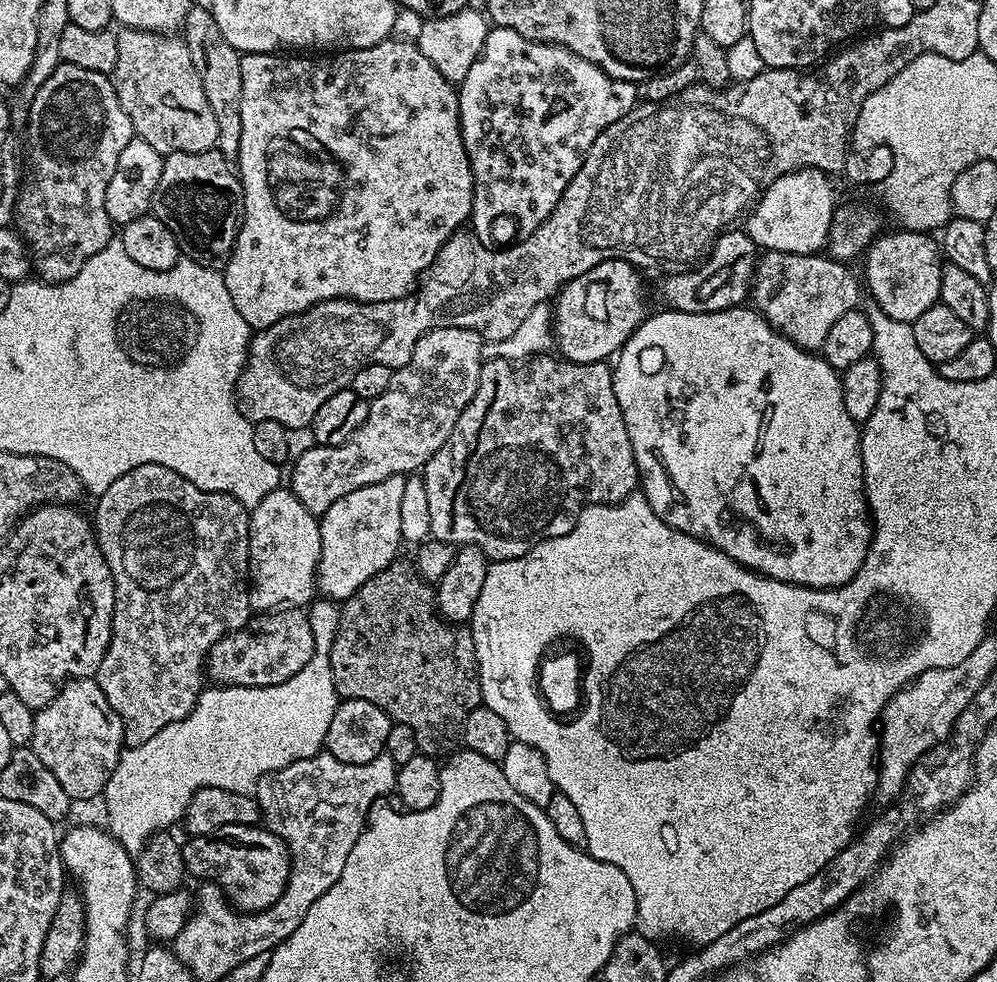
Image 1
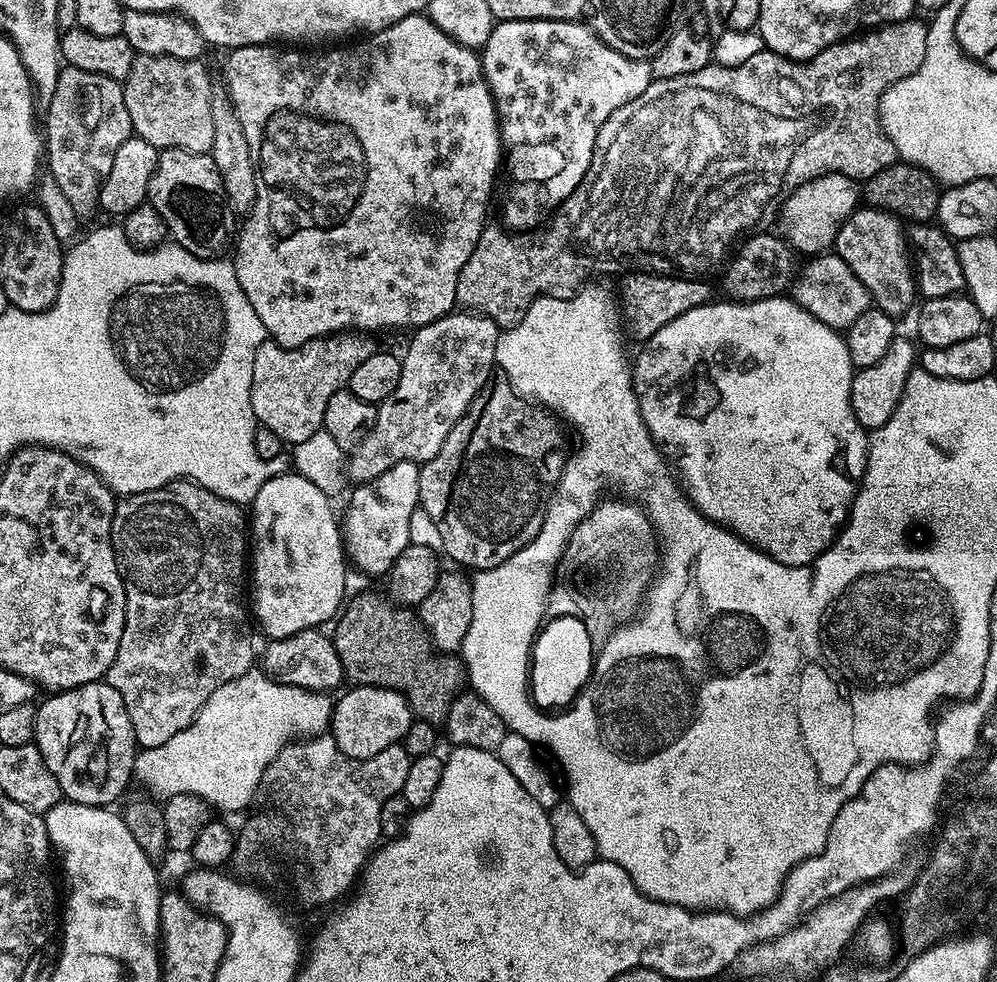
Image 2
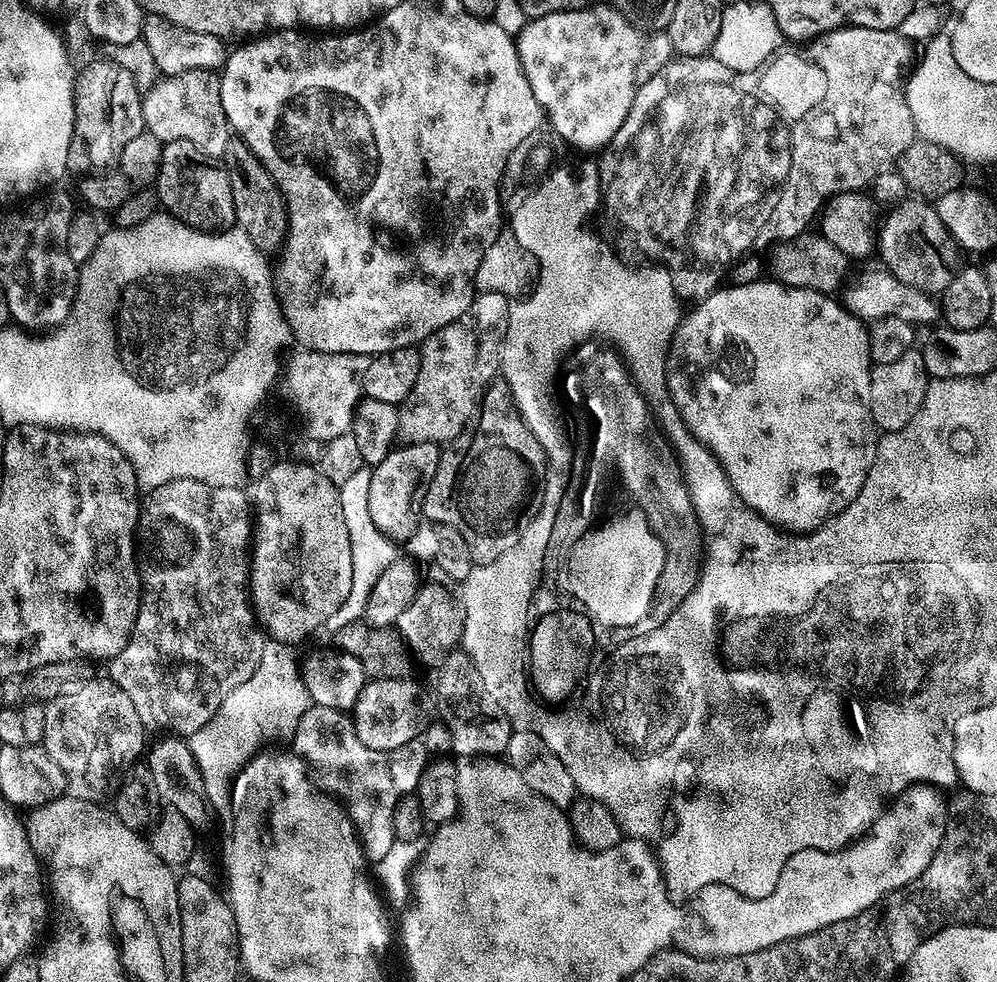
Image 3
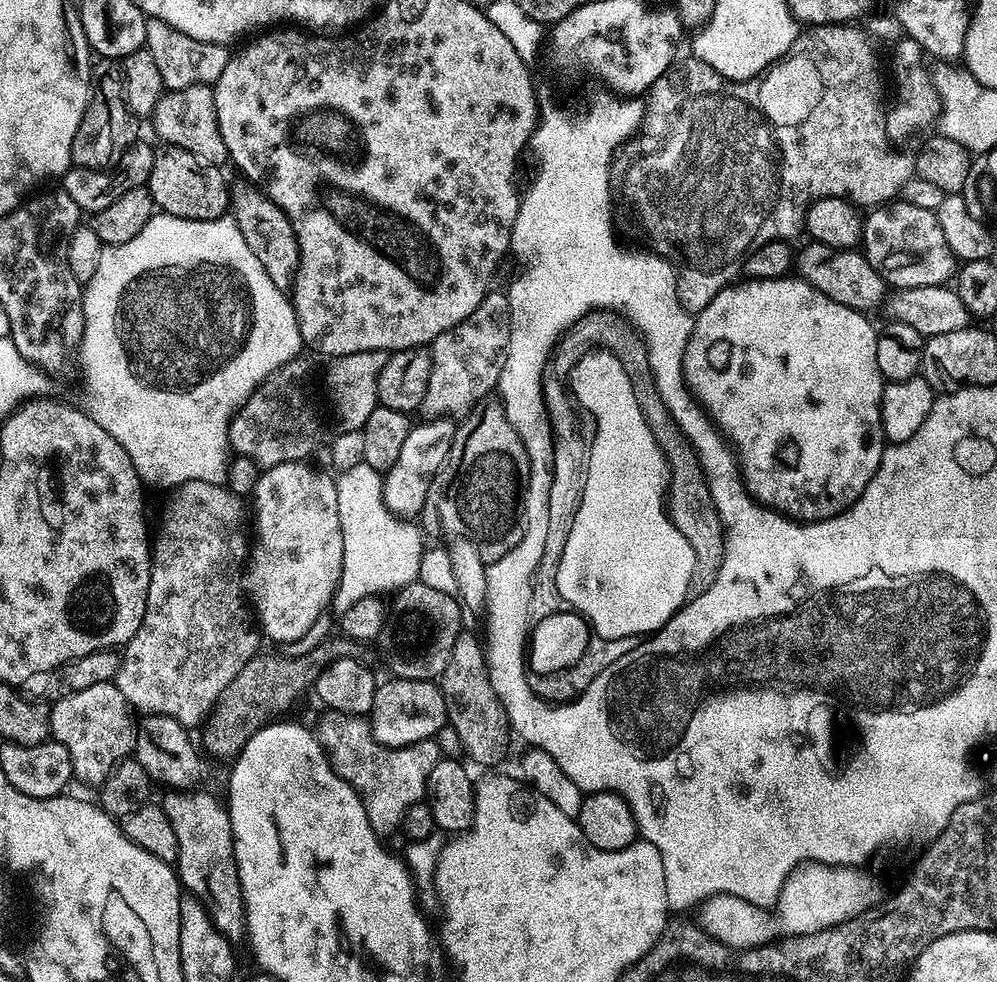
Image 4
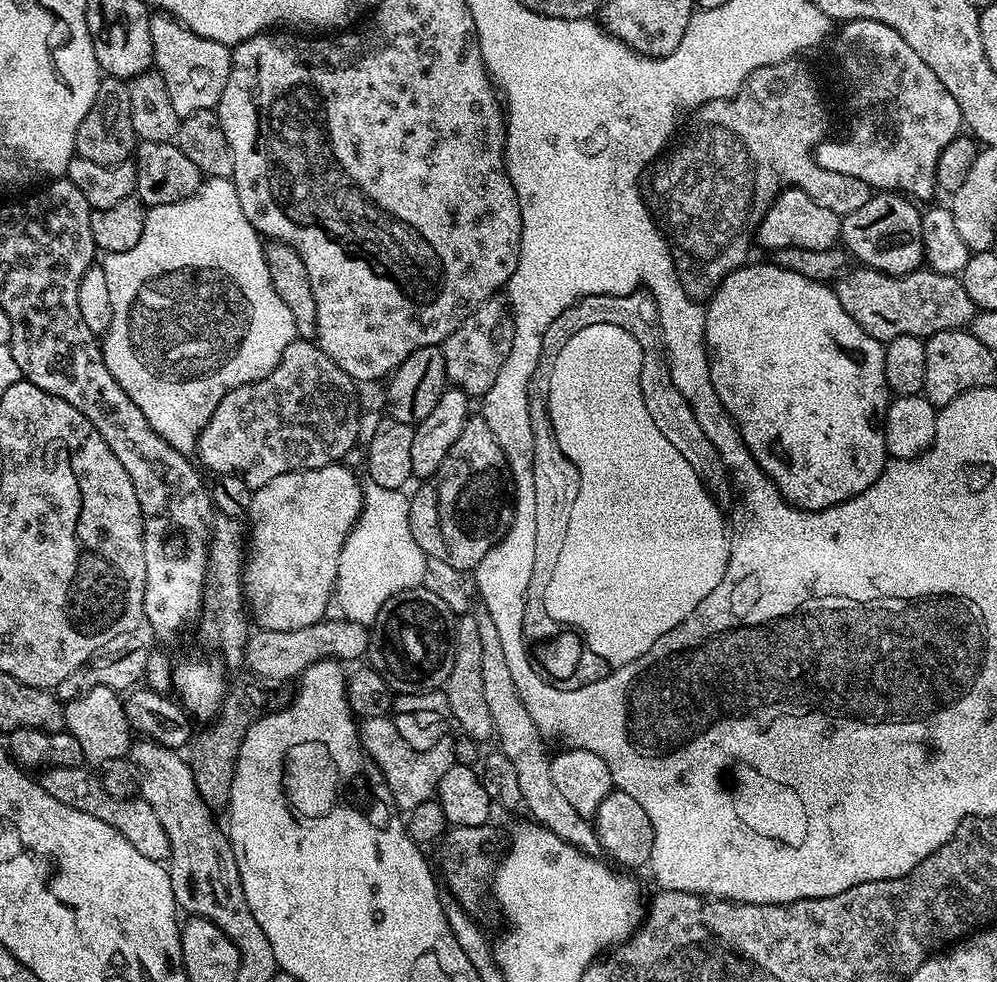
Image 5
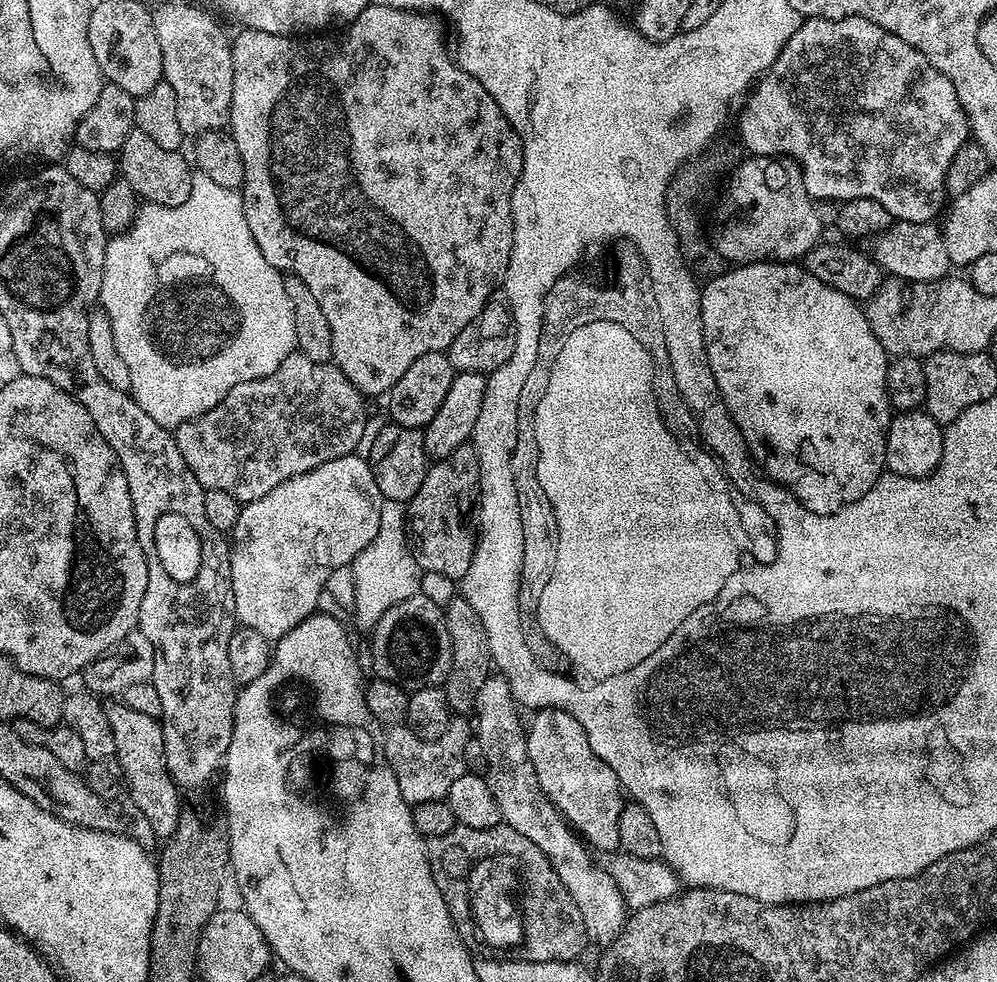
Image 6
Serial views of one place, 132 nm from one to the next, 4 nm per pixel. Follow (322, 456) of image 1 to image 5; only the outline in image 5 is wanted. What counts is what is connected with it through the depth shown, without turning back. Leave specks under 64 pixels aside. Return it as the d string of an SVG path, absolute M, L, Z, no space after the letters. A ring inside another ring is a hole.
M493 298L477 306L466 322L462 322L454 334L445 338L442 351L446 374L449 381L460 391L468 393L469 397L483 397L490 386L494 386L498 370L502 370L512 349L512 318L509 305L503 299Z

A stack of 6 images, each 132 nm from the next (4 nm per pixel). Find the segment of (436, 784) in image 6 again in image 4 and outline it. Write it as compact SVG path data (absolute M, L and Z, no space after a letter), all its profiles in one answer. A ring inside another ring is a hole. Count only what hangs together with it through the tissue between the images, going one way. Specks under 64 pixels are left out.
M331 710L321 713L320 725L315 725L314 731L328 753L332 769L360 795L370 826L377 834L396 832L401 827L407 808L425 799L430 770L434 770L442 758L435 739L414 742L405 748L388 748L374 738L371 723L365 717Z

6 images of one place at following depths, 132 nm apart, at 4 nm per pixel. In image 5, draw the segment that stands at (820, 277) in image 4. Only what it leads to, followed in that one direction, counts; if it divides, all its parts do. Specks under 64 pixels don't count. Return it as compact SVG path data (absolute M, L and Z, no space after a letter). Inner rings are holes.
M856 266L853 272L845 271L835 281L834 291L838 302L842 302L842 310L870 334L870 338L887 342L899 336L919 336L927 338L936 332L951 332L964 330L969 327L972 317L978 309L972 299L966 294L964 285L955 275L947 272L933 272L931 270L917 270L908 272L904 276L887 276L885 272L877 272L875 268Z

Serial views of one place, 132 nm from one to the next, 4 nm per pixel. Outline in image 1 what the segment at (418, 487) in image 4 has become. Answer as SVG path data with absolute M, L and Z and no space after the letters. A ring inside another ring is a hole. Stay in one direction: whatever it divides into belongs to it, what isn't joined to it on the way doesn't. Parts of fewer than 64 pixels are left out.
M391 476L390 478L382 478L382 482L374 482L374 486L362 486L362 490L354 490L350 494L346 494L346 498L338 498L338 502L334 502L334 506L330 506L330 510L326 510L323 516L319 517L320 522L320 561L316 567L316 587L321 597L327 598L333 602L343 602L353 596L366 582L370 582L370 578L377 576L382 570L386 570L386 566L390 566L392 561L397 559L396 552L402 547L402 521L400 520L400 507L402 506L402 486L405 477Z

